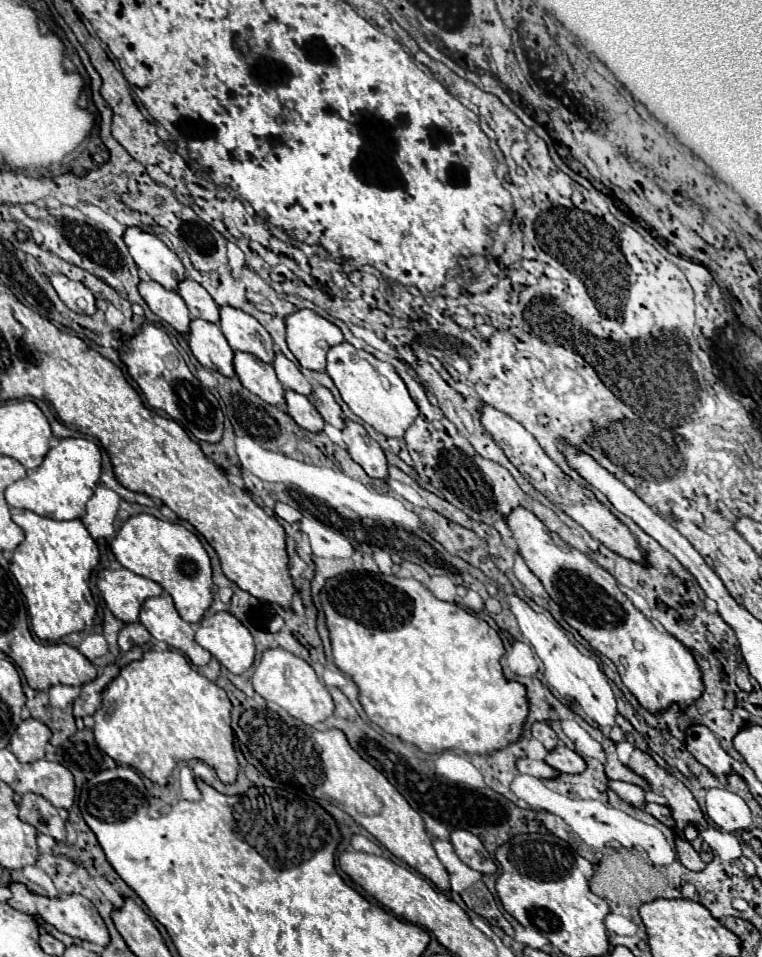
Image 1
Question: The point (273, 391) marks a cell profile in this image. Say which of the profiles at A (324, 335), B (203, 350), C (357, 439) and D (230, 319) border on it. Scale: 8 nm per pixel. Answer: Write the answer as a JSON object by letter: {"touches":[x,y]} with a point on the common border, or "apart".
{"A":"apart","B":{"touches":[232,364]},"C":"apart","D":{"touches":[253,355]}}

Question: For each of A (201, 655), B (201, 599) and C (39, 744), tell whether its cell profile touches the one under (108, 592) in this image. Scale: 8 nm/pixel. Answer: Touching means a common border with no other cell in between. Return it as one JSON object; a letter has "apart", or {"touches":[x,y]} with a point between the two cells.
{"A":{"touches":[144,601]},"B":{"touches":[143,576]},"C":"apart"}

